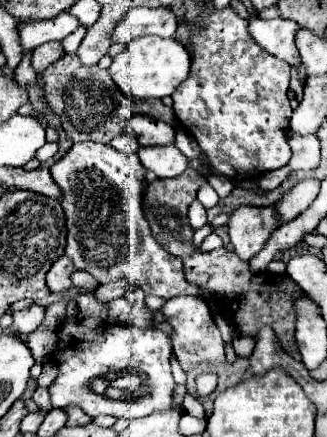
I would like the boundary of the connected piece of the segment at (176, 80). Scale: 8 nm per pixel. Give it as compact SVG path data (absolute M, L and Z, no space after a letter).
M144 36L132 40L110 64L108 68L112 80L134 98L164 98L172 96L174 90L190 74L190 56L186 48L174 38Z

